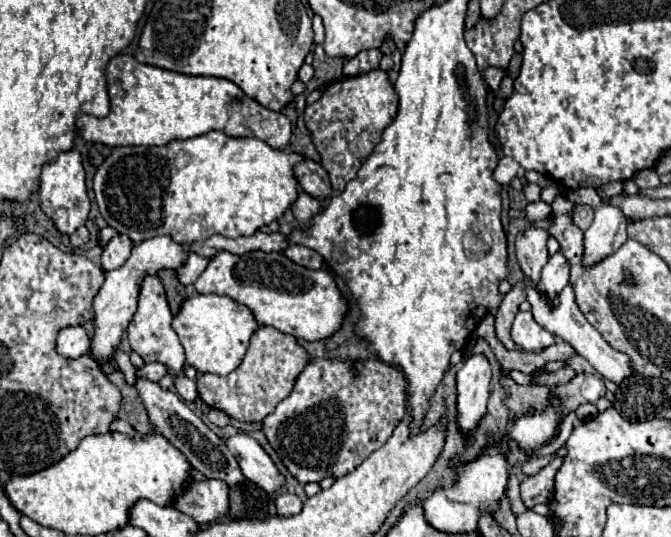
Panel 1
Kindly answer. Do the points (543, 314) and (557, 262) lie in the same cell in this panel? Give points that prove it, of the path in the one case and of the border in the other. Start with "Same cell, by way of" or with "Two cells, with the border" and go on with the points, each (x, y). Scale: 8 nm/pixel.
Two cells, with the border (535, 285), (538, 292), (546, 297), (549, 305), (556, 307), (559, 304), (562, 290), (569, 283)

